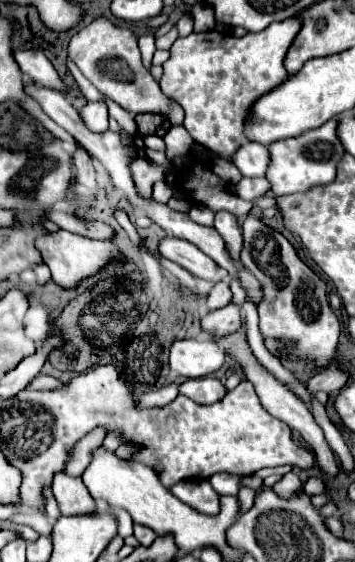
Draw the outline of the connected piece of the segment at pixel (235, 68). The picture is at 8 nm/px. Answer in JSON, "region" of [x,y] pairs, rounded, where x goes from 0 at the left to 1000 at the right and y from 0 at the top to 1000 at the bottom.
{"region":[[[837,30],[763,41],[741,55],[690,66],[583,55],[504,66],[482,80],[482,101],[459,112],[465,130],[448,148],[465,165],[510,180],[510,190],[521,194],[515,222],[549,254],[628,283],[651,283],[679,258],[707,251],[690,240],[690,222],[713,183],[808,141],[797,105],[831,59],[842,59]]]}

